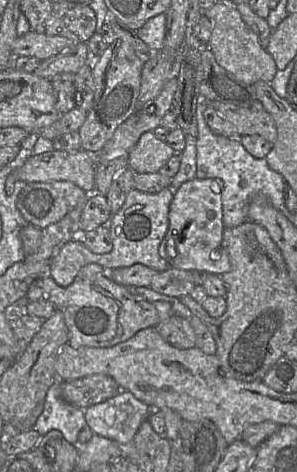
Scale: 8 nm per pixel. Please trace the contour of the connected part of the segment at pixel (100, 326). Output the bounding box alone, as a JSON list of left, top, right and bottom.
[26,273,160,348]

